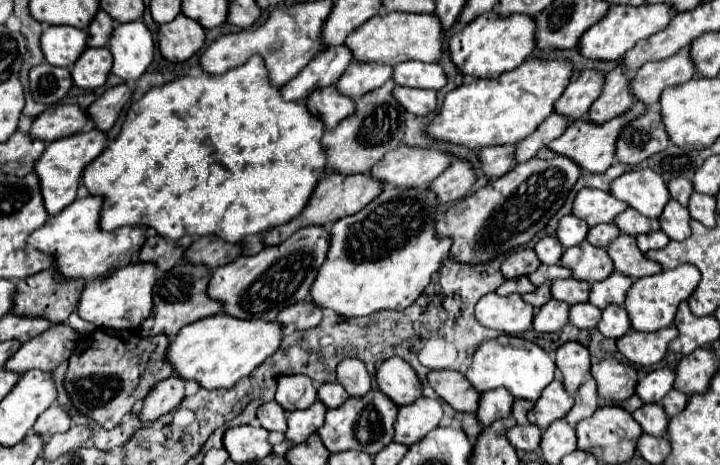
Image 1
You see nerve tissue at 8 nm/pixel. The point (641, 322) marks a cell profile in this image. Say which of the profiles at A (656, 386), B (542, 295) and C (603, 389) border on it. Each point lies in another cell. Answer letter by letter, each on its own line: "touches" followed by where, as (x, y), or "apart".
A: apart
B: apart
C: apart

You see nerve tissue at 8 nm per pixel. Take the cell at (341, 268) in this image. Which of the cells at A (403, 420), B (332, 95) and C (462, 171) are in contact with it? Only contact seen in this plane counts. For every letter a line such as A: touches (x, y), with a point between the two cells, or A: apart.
A: apart
B: apart
C: touches (435, 194)

